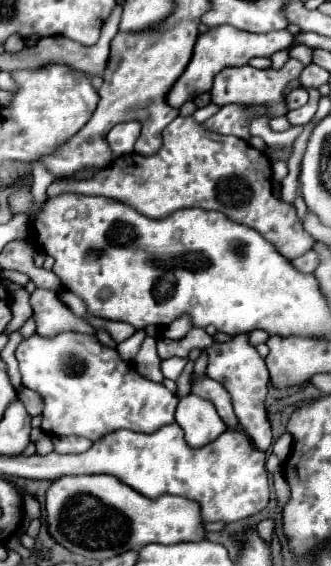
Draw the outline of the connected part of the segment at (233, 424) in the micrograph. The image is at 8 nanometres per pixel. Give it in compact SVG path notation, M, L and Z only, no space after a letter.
M211 378L195 380L195 382L191 382L191 394L203 396L205 400L213 402L215 408L217 408L217 414L219 414L221 420L227 424L227 428L237 428L237 426L239 426L237 416L235 416L235 412L233 412L231 396L229 396L229 392L225 390L225 386L223 386L221 382L211 380Z

